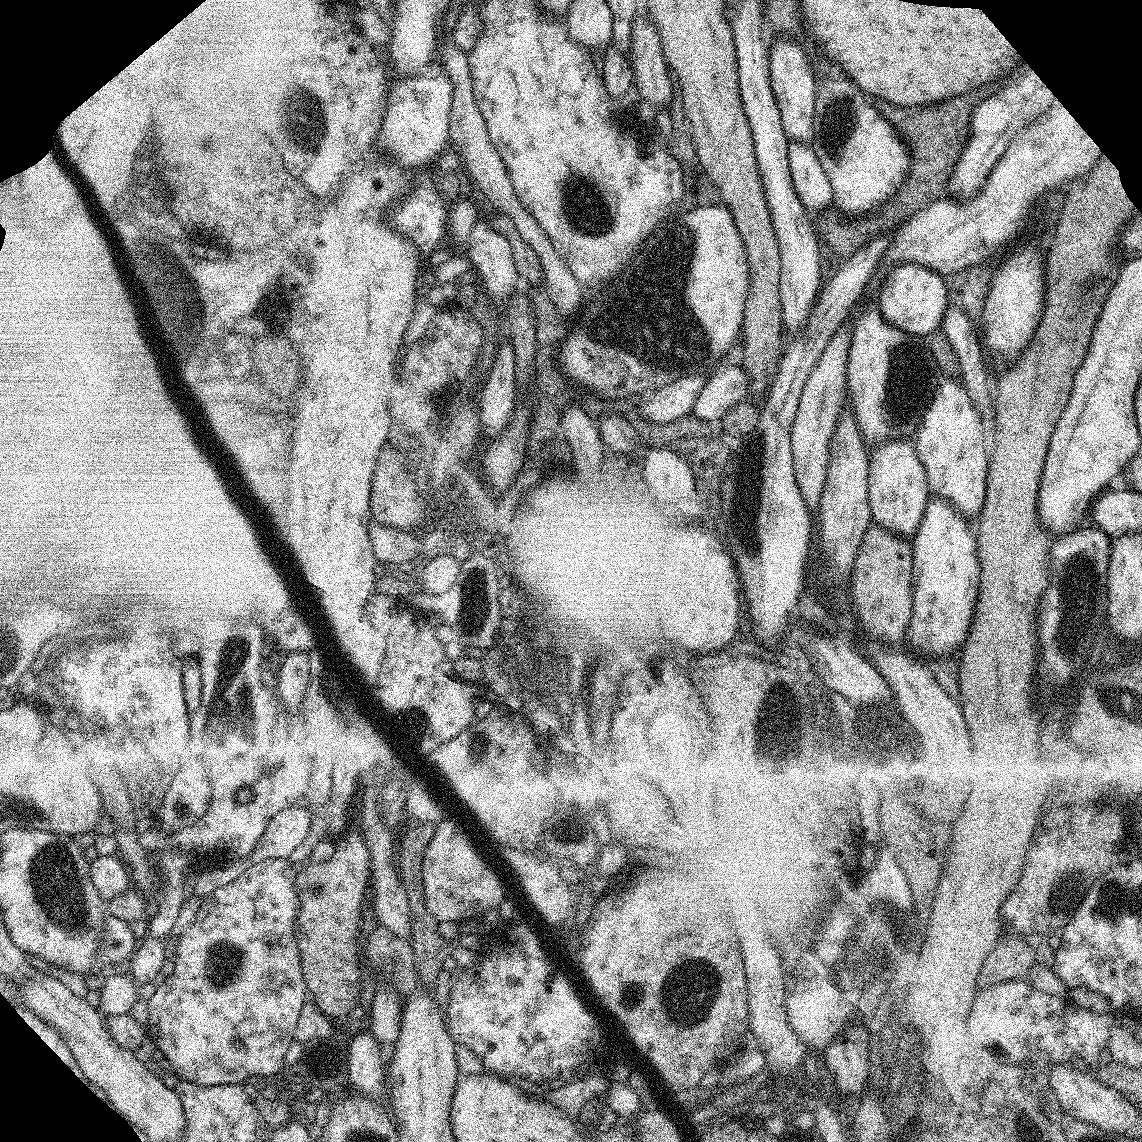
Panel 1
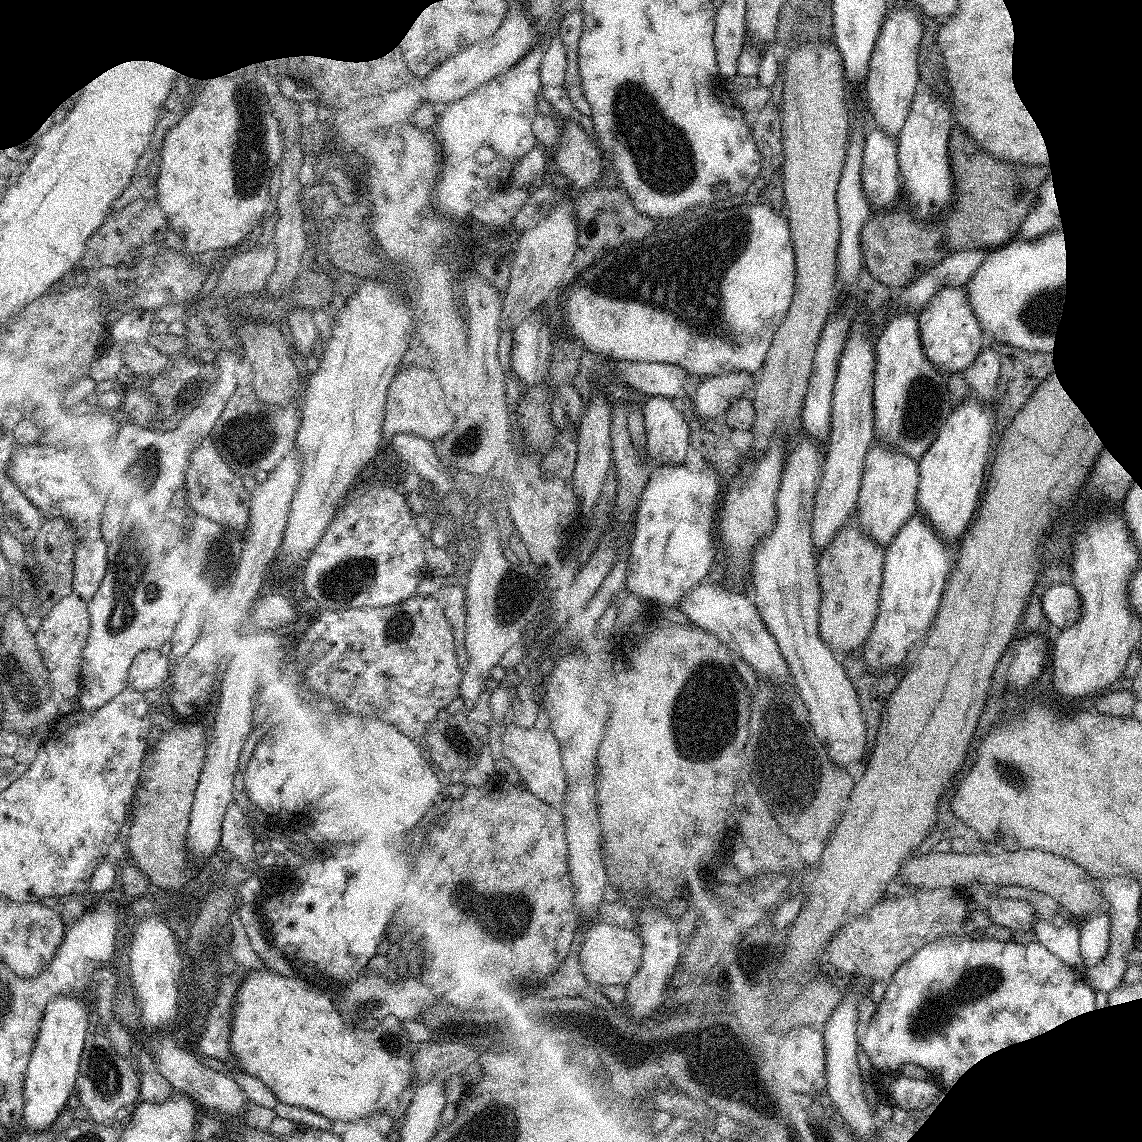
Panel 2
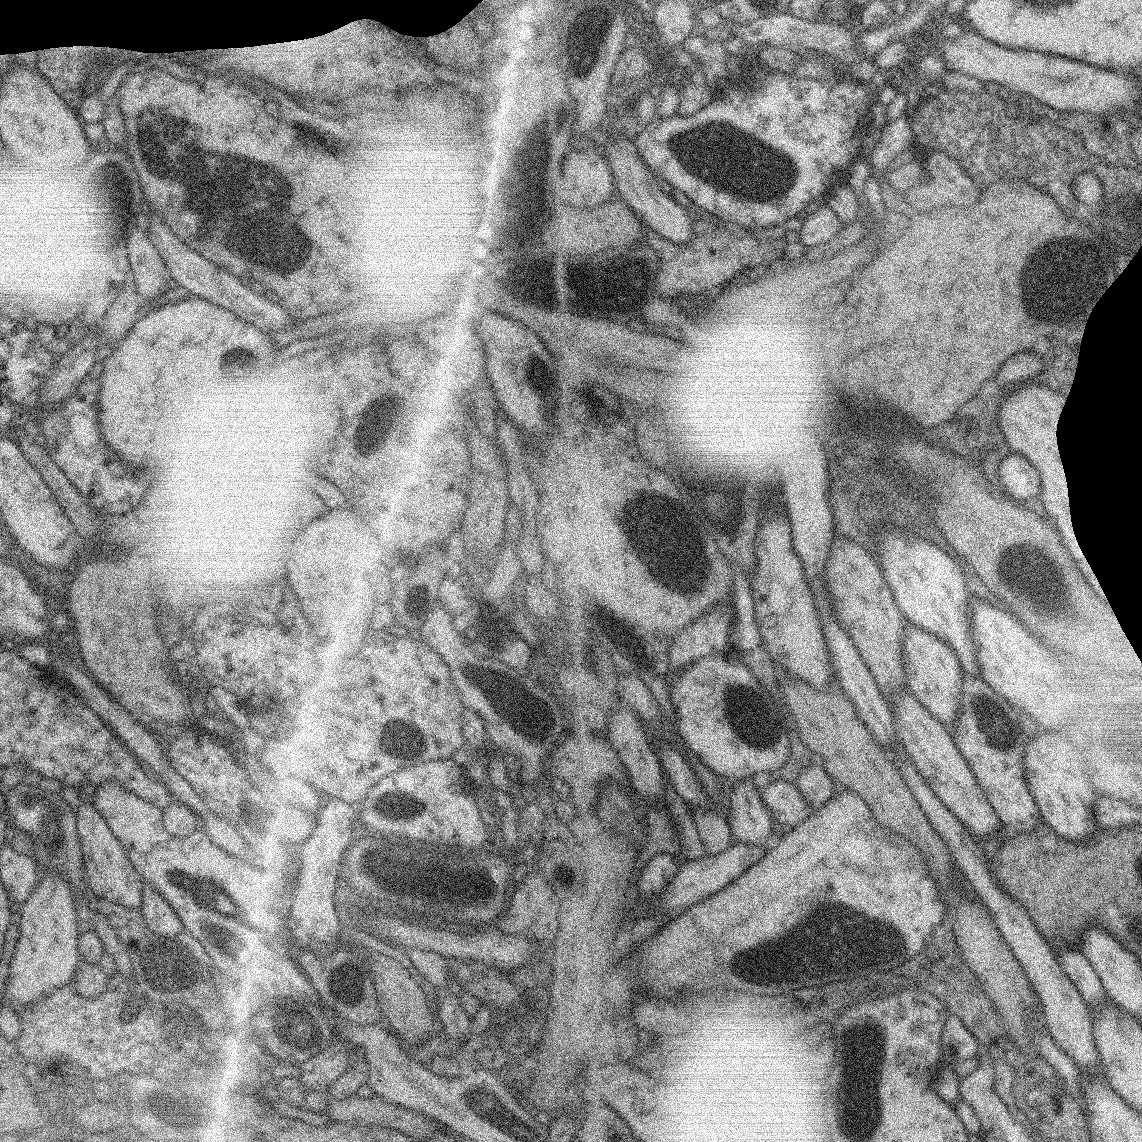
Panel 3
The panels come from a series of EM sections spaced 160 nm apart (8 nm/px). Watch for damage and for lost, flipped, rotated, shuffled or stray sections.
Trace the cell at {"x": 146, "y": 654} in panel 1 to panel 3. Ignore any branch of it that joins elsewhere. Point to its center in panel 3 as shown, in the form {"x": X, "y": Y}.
{"x": 156, "y": 916}

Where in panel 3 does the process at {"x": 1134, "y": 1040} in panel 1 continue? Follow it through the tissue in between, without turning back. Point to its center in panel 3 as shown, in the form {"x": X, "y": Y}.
{"x": 674, "y": 18}

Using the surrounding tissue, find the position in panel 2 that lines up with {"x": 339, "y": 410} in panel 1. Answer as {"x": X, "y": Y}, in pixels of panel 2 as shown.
{"x": 381, "y": 289}

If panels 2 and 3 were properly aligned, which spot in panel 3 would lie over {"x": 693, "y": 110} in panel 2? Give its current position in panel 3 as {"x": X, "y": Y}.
{"x": 907, "y": 1071}

